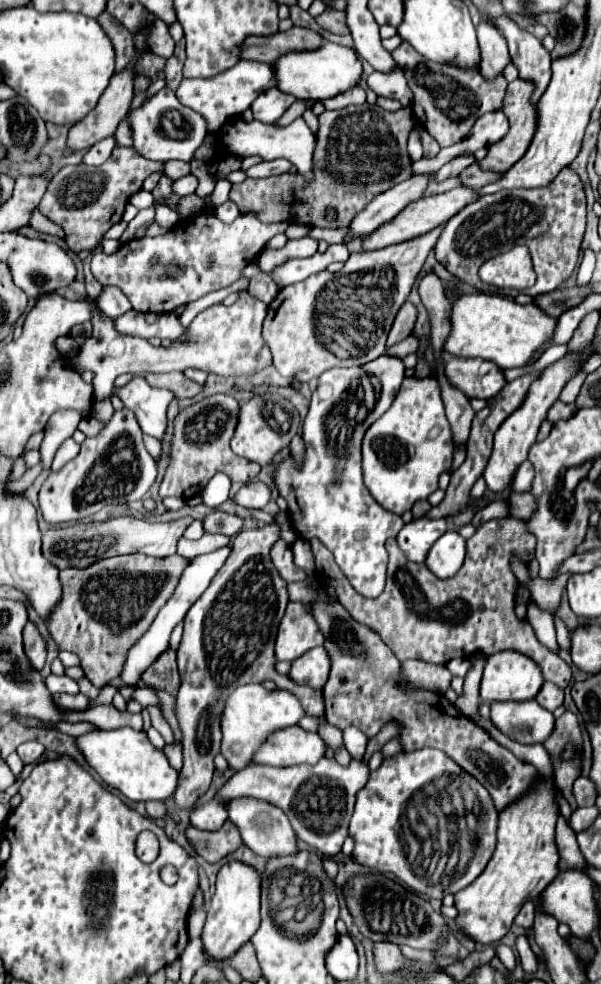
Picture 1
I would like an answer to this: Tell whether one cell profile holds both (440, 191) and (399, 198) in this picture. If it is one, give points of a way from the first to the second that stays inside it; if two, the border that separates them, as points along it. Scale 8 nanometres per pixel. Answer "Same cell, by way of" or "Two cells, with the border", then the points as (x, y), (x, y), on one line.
Two cells, with the border (375, 230), (380, 225), (384, 225), (384, 223), (388, 223), (388, 221), (395, 218), (405, 206), (419, 200), (427, 190), (429, 181), (435, 177)

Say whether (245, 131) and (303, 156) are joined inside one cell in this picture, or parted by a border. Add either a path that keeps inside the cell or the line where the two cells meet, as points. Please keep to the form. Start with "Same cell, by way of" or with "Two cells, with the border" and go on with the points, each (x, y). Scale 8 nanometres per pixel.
Same cell, by way of (274, 146)

